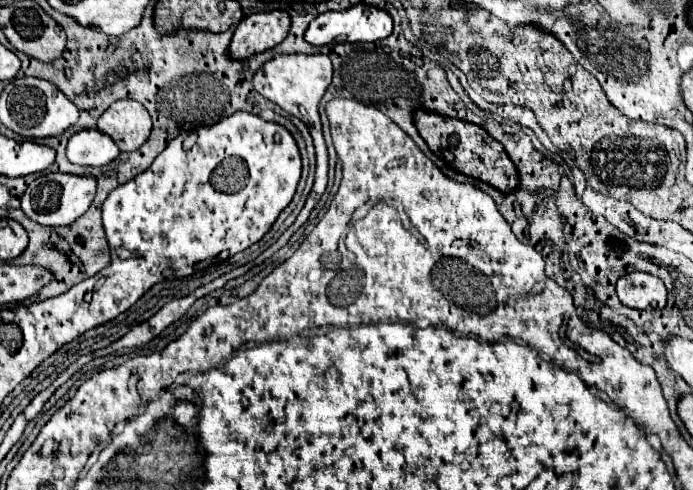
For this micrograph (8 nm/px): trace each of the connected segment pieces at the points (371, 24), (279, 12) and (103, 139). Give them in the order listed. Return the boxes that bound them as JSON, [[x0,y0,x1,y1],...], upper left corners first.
[[304,5,392,45],[230,9,292,59],[68,129,118,167]]

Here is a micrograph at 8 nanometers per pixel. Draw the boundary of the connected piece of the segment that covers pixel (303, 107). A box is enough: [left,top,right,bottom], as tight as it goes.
[252,53,332,225]

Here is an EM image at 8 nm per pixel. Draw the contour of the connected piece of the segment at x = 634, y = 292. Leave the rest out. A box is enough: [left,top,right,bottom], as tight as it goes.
[618,273,666,309]

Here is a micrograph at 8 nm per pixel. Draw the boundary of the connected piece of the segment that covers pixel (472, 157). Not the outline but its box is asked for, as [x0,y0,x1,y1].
[412,109,518,193]

